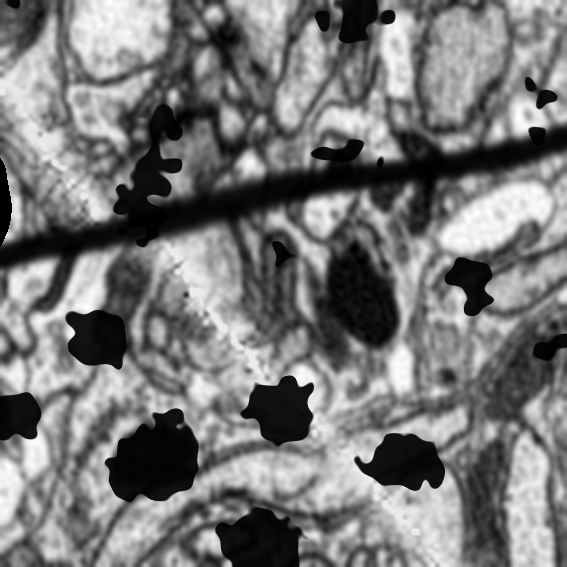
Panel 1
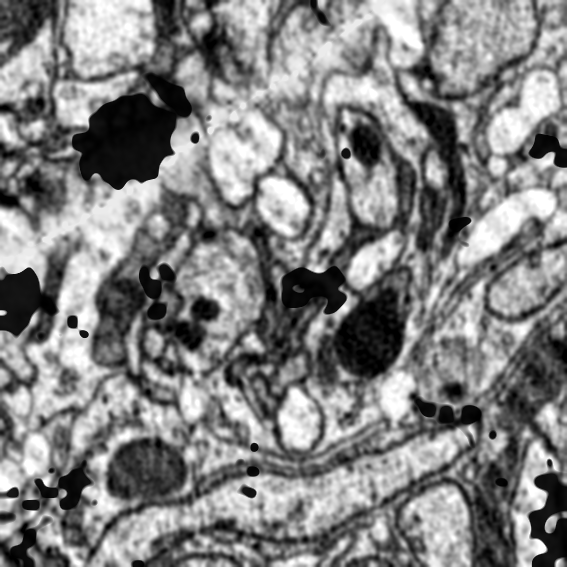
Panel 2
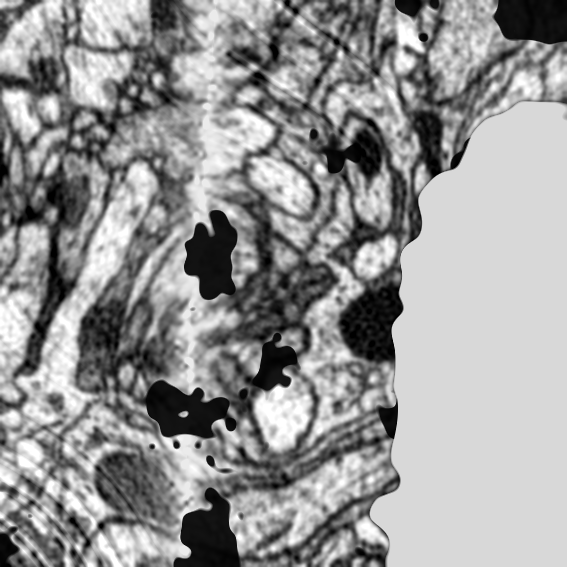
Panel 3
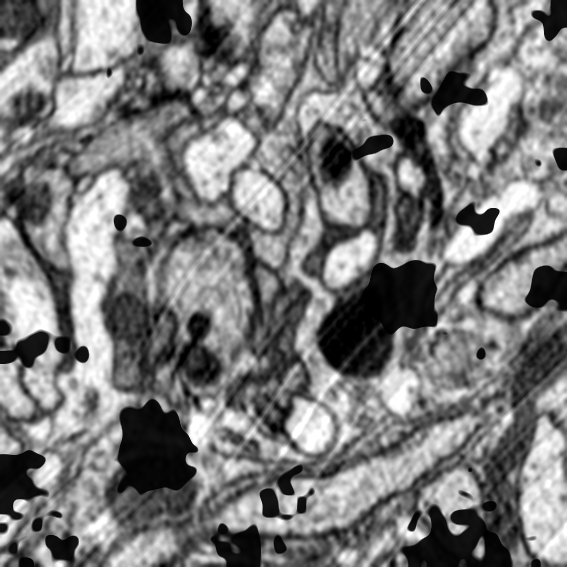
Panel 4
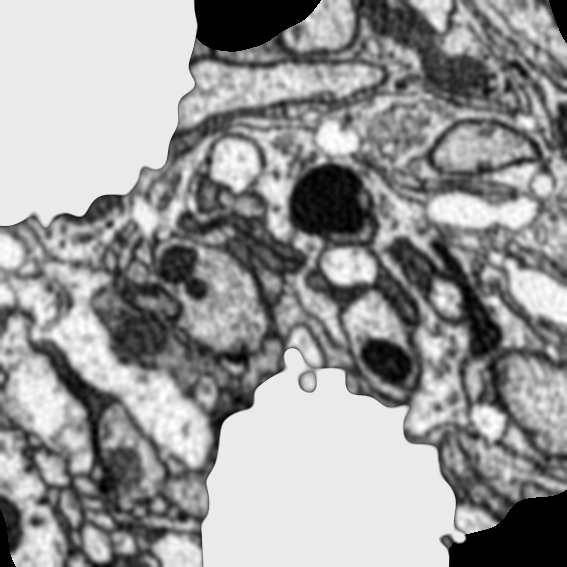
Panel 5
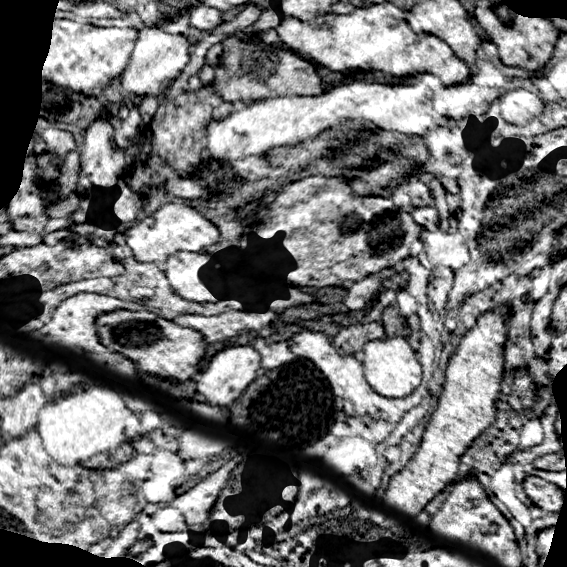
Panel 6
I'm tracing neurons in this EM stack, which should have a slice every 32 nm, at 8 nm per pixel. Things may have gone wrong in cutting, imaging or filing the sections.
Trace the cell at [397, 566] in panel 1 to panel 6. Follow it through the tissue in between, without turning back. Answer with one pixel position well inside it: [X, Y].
[542, 493]

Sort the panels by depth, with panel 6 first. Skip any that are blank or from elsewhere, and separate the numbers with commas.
6, 5, 4, 3, 2, 1

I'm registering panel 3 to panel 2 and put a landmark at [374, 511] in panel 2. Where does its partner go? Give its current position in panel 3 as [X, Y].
[361, 503]

